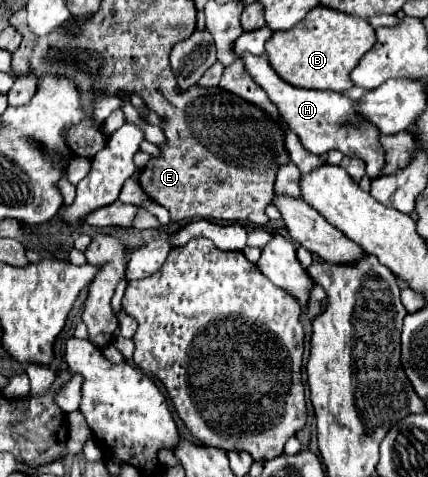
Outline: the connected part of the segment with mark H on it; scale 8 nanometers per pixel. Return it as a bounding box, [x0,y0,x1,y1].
[241,52,383,178]

